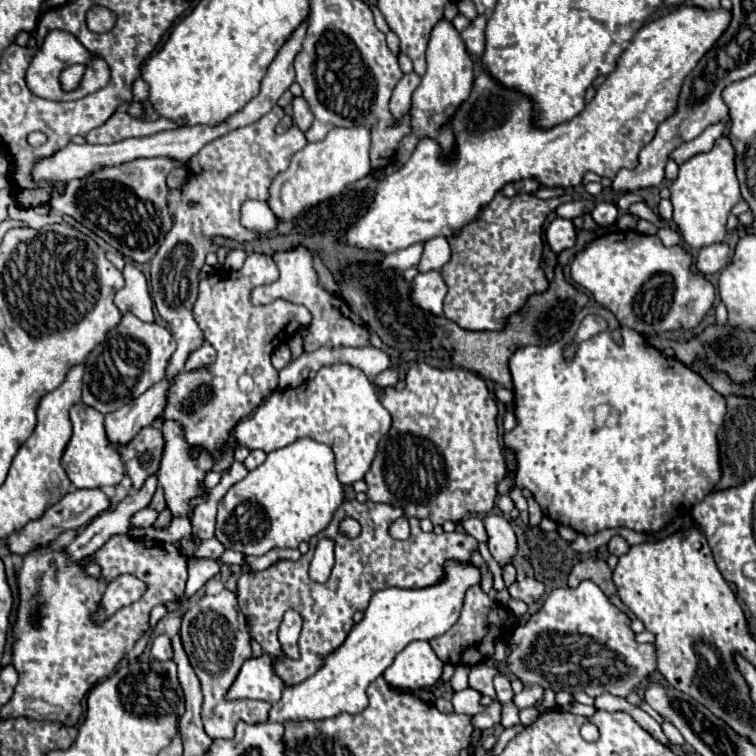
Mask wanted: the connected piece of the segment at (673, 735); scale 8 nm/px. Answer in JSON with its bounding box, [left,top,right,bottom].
[661,722,685,746]

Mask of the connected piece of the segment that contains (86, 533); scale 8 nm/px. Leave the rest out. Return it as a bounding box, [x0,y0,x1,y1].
[66,475,158,559]

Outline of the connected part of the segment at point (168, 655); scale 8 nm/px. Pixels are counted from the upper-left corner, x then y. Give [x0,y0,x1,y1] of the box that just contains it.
[152,635,172,661]

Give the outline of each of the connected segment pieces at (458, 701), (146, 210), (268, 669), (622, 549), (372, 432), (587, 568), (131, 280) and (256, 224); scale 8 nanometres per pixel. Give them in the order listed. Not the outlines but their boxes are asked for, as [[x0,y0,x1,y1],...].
[[452,687,484,715],[50,159,178,263],[228,657,286,703],[608,535,630,557],[236,367,392,485],[568,557,616,597],[116,261,154,323],[242,199,276,233]]

